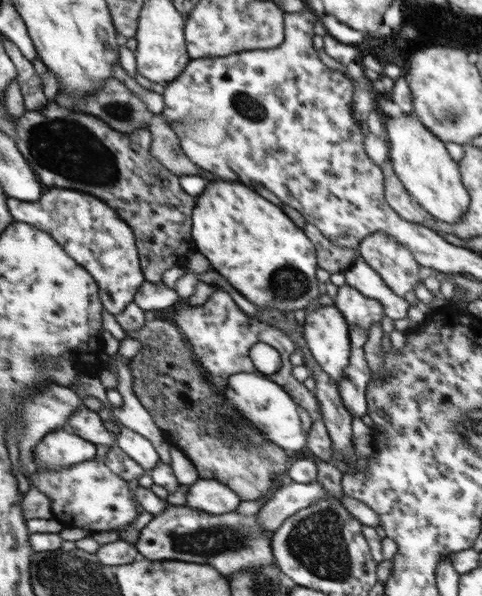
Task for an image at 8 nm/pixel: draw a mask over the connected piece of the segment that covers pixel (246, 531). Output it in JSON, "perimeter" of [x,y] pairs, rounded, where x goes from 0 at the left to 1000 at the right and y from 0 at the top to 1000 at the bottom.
{"perimeter":[[[351,846],[288,893],[280,918],[305,938],[367,938],[388,945],[429,945],[442,951],[450,948],[446,955],[475,968],[492,960],[537,958],[546,950],[562,950],[568,945],[562,899],[562,891],[546,891],[537,884],[533,862],[512,866],[477,859],[440,864],[396,851]]]}

